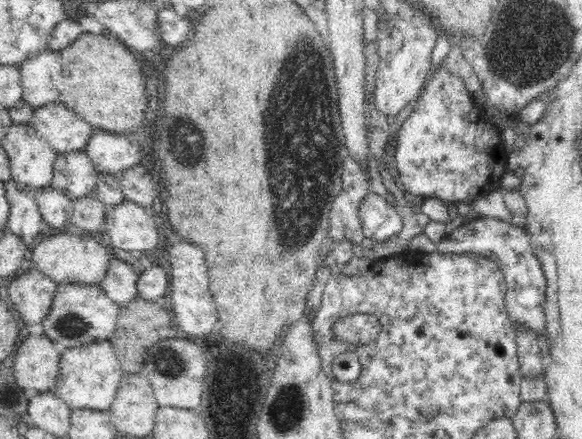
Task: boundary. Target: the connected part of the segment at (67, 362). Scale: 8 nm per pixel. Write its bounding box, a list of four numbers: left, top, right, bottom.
[53,340,124,411]

